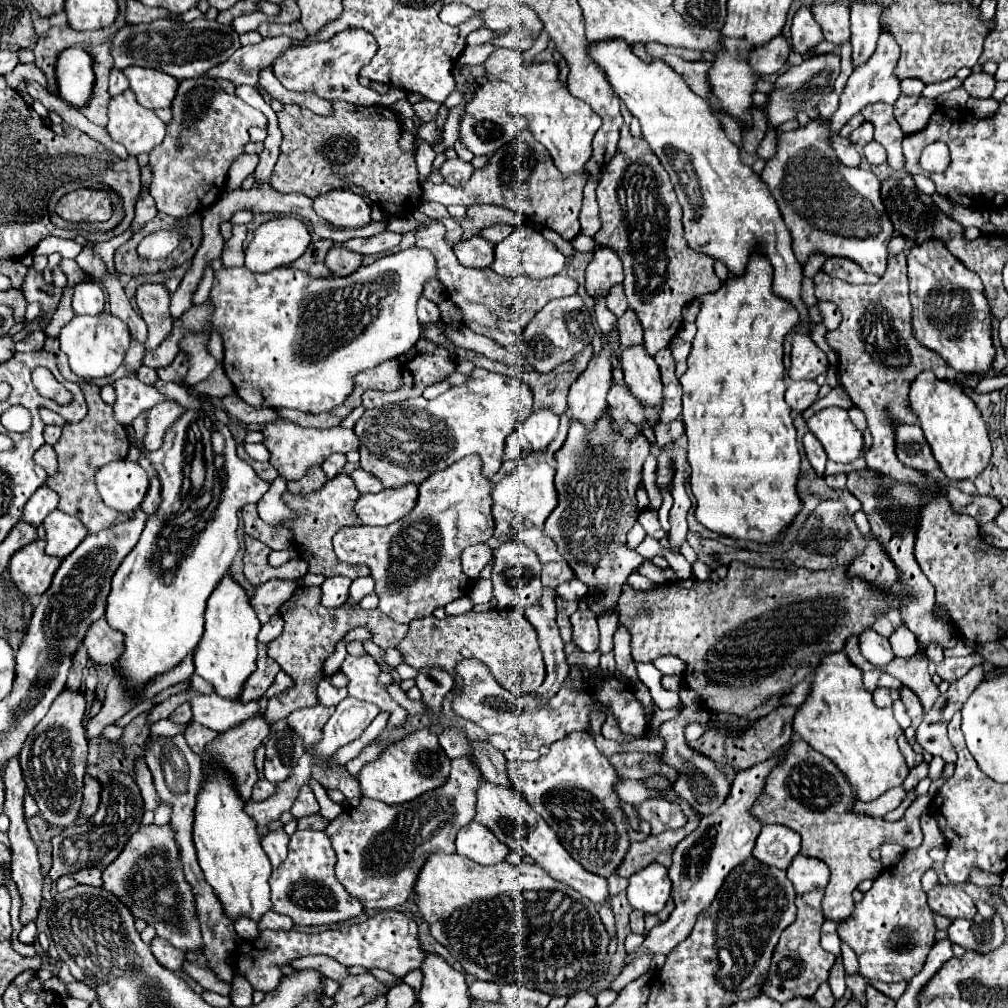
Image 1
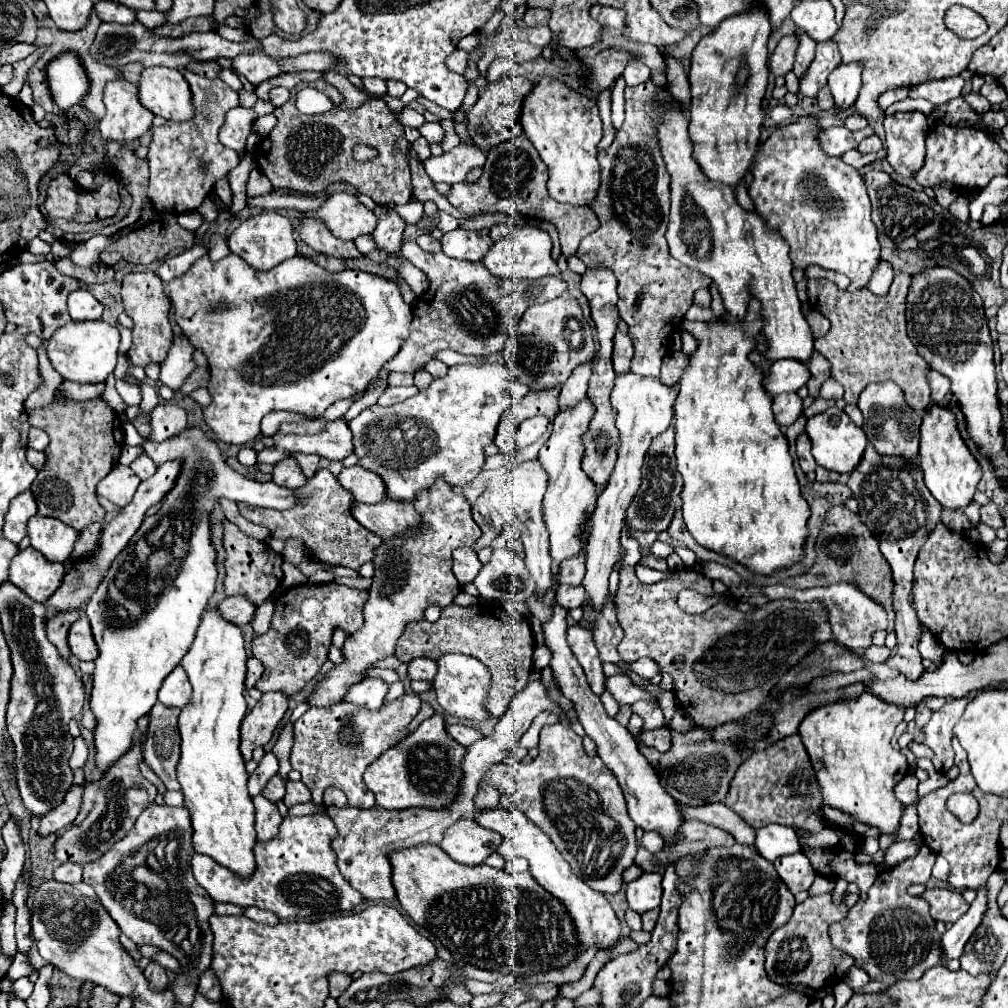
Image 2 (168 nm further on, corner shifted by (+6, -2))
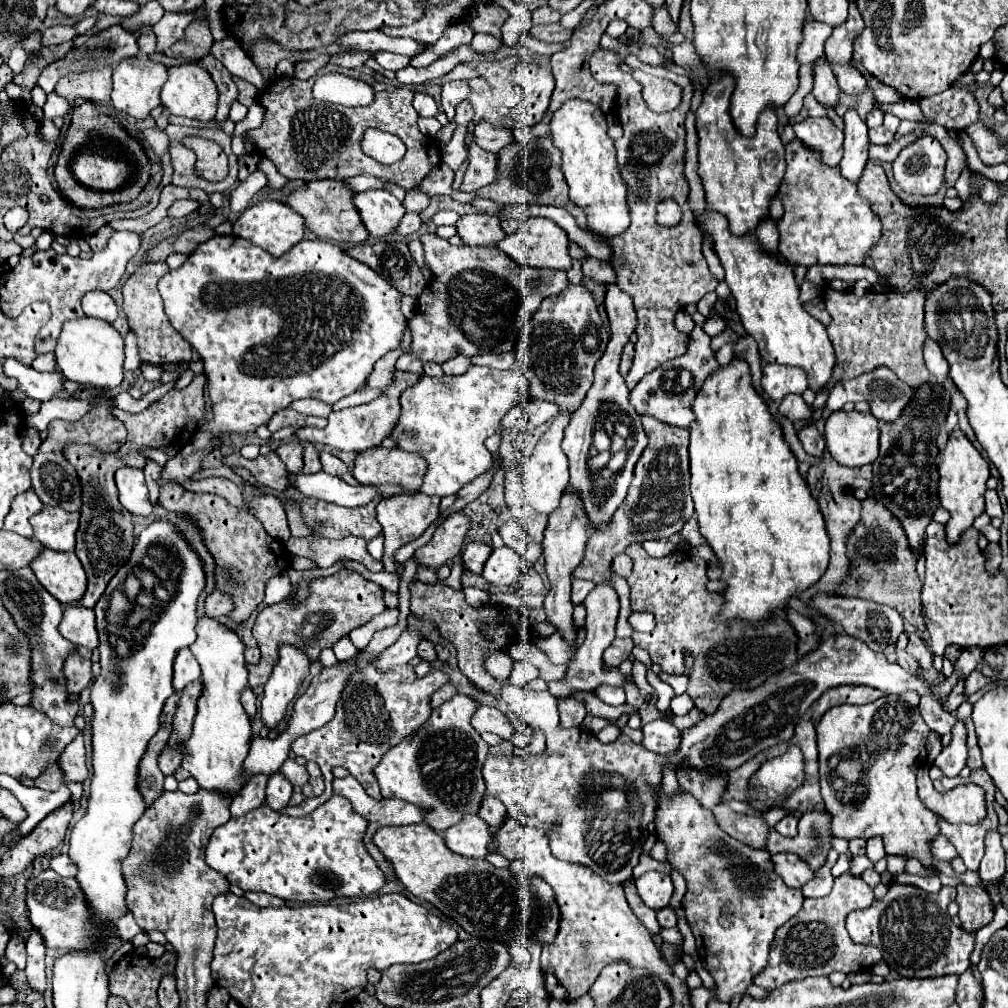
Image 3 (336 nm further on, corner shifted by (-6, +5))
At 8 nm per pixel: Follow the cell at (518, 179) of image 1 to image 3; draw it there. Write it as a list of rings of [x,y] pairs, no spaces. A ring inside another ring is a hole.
[[[550,137],[536,139],[530,145],[522,145],[512,141],[498,153],[498,181],[478,189],[476,193],[484,199],[492,199],[500,205],[556,205],[566,209],[580,227],[586,225],[586,217],[580,207],[576,207],[568,197],[568,185],[564,181],[564,173],[560,169],[560,151],[554,147]]]

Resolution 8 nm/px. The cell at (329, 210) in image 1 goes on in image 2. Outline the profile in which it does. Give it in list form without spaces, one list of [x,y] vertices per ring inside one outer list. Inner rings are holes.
[[[344,192],[332,194],[316,210],[316,216],[342,240],[354,240],[376,228],[376,216],[356,196]]]

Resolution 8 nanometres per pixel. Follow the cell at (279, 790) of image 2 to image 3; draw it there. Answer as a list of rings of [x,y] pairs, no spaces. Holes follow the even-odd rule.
[[[288,759],[280,769],[294,787],[302,787],[308,781],[308,771],[304,765],[298,765],[294,759]]]

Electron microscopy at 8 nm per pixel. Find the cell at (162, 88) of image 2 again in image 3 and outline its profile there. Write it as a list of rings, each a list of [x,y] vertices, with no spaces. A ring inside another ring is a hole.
[[[186,63],[168,69],[168,81],[162,87],[162,103],[172,115],[198,121],[212,121],[218,105],[218,89],[204,65]]]

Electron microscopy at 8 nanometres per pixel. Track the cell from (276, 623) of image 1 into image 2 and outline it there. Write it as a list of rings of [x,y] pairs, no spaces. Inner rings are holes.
[[[268,598],[264,604],[260,604],[256,608],[256,616],[252,620],[252,628],[256,632],[256,636],[262,636],[264,632],[268,632],[270,624],[272,624],[272,616],[274,616],[274,604],[272,600]]]

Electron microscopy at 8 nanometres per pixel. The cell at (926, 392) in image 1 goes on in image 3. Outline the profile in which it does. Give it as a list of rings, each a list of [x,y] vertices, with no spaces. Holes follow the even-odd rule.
[[[964,433],[950,435],[946,449],[942,451],[942,461],[938,463],[938,499],[944,509],[950,511],[950,519],[946,523],[946,539],[948,543],[956,543],[960,535],[972,527],[974,519],[984,513],[984,491],[986,491],[986,479],[990,477],[988,463],[982,459],[982,455],[976,451],[976,447],[966,439]]]

